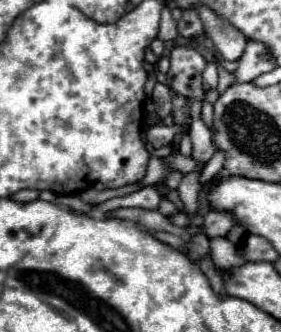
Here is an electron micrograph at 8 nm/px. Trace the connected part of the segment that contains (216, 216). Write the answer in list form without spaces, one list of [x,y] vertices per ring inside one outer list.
[[[211,210],[205,216],[203,222],[203,230],[209,238],[217,238],[217,236],[227,236],[229,230],[235,226],[235,218],[231,212],[221,212],[221,210]]]

